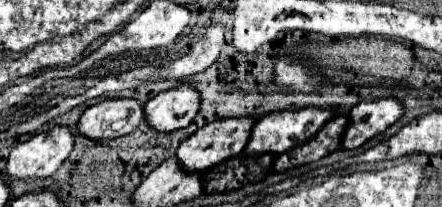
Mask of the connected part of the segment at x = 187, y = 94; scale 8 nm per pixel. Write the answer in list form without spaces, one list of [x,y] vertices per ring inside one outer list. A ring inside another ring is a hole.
[[[181,81],[175,89],[161,91],[145,103],[145,117],[159,131],[175,131],[187,127],[201,105],[201,93],[193,83]]]

